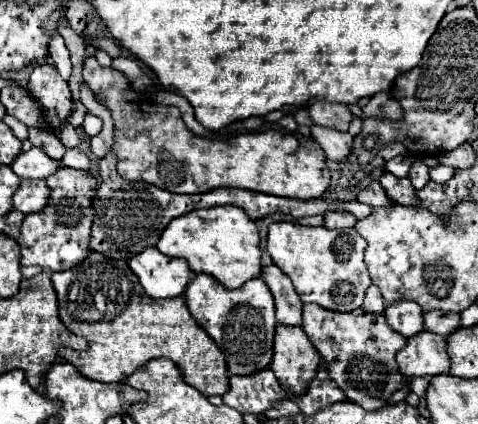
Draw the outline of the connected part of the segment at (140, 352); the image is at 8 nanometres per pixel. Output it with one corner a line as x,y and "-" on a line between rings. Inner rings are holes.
91,252
75,268
53,272
51,280
59,298
63,324
73,334
89,340
89,350
85,352
73,348
59,350
59,358
71,362
83,376
99,382
123,382
151,358
165,356
181,368
187,384
195,386
201,394
223,396
225,390
229,390
225,356
209,334
191,318
185,298
149,298
125,260
113,260
-
85,312
97,312
99,320
83,320

